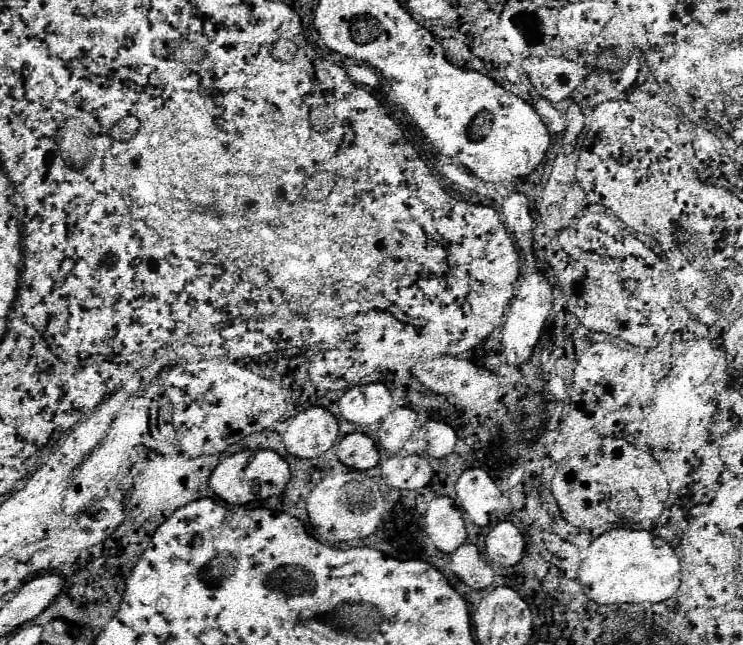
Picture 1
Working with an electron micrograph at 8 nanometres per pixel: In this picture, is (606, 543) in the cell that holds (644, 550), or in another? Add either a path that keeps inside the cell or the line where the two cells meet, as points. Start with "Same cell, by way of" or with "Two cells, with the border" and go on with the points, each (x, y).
Same cell, by way of (624, 547)

